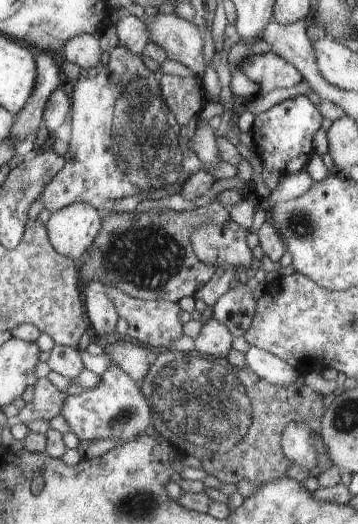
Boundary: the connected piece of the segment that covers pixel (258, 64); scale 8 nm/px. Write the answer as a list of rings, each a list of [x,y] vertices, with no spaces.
[[[272,51],[246,56],[237,67],[252,83],[258,85],[258,95],[265,95],[280,87],[288,89],[300,83],[303,76],[291,62]]]

